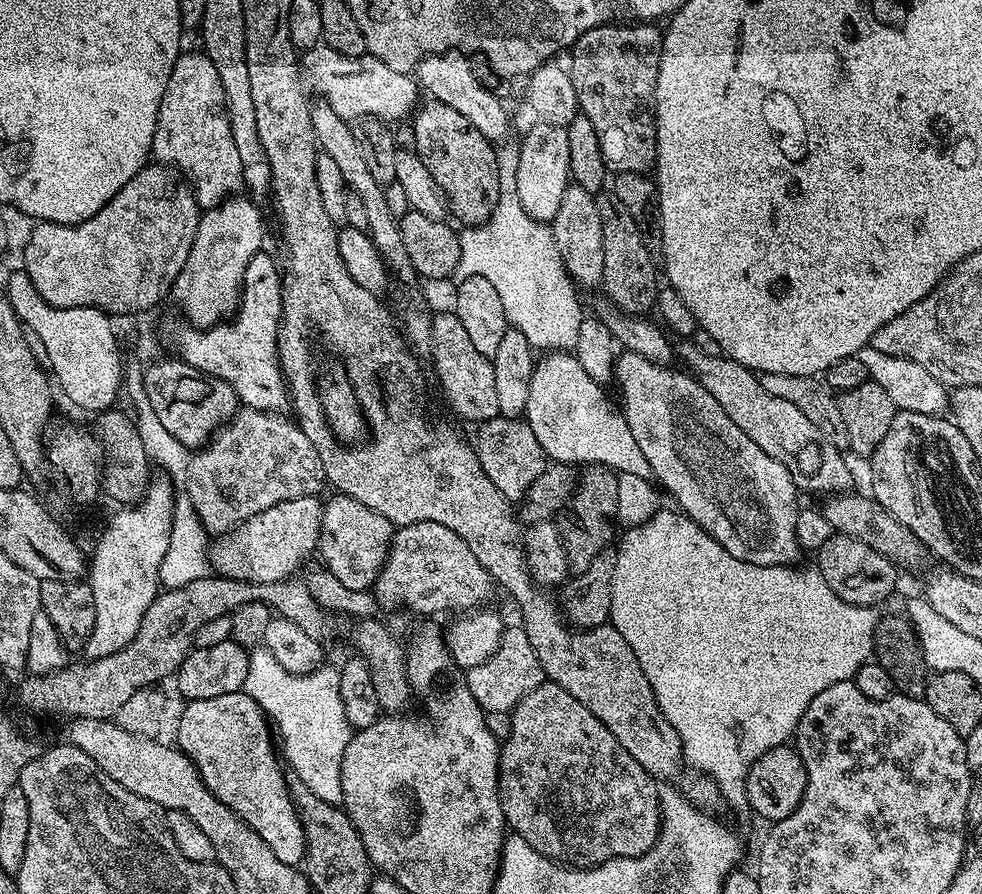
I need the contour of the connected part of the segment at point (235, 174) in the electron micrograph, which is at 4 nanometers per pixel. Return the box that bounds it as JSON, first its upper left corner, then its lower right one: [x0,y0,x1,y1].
[152,51,243,210]

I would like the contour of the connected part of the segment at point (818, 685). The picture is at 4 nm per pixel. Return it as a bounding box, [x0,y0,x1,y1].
[610,510,878,804]

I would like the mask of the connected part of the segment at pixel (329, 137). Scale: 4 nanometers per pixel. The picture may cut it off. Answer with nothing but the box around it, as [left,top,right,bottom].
[312,102,413,279]

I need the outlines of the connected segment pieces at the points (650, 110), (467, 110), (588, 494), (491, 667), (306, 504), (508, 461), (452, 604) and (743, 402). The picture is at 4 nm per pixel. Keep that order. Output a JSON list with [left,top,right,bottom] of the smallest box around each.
[[567,22,664,173],[414,51,509,142],[560,466,617,574],[466,626,546,714],[210,496,322,582],[474,415,546,502],[374,522,494,618],[675,338,852,494]]

